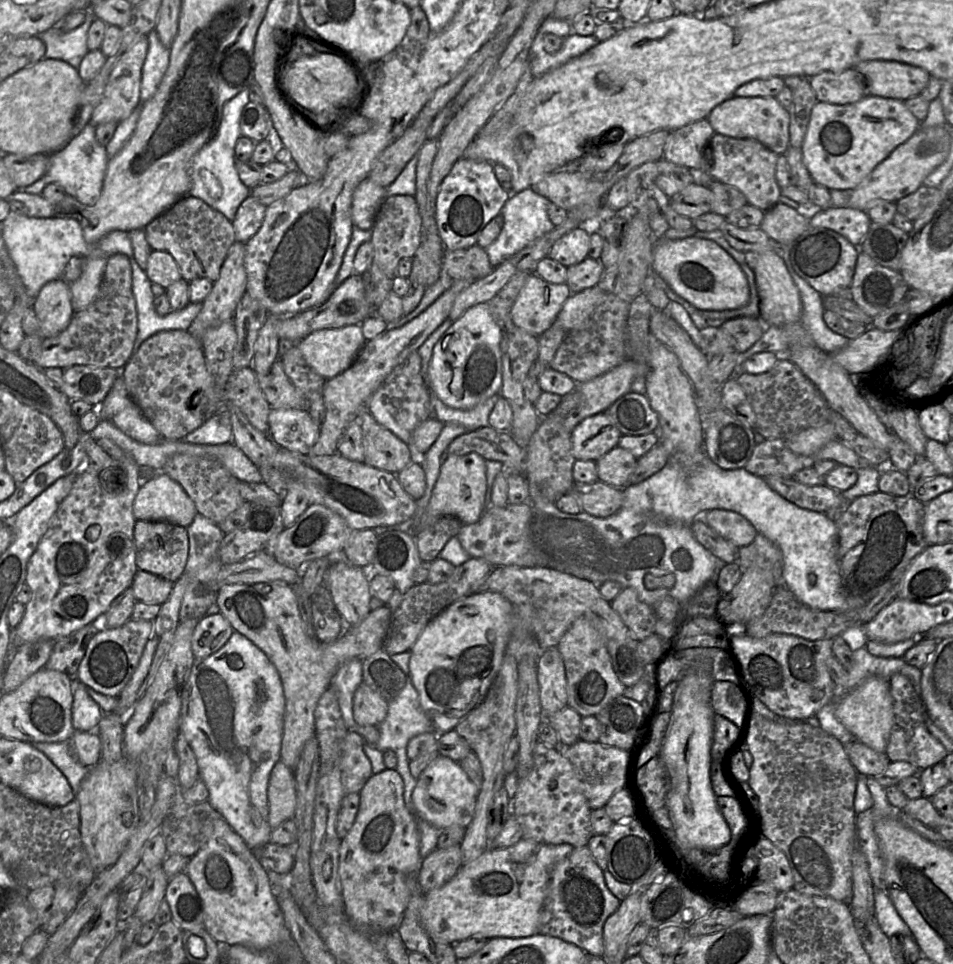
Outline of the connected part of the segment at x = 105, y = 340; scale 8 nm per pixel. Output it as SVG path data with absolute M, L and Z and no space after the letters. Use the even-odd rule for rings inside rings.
M121 253L113 254L107 260L96 299L86 309L76 312L65 330L42 340L41 352L34 364L41 369L83 365L120 370L134 354L137 331L138 315L129 258Z

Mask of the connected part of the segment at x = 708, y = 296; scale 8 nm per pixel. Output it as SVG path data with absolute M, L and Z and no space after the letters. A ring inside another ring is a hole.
M687 237L656 241L652 267L680 297L701 310L731 310L746 306L750 300L747 277L740 265L712 240Z

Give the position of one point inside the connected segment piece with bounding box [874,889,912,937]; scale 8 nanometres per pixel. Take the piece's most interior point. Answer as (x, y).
(887, 917)

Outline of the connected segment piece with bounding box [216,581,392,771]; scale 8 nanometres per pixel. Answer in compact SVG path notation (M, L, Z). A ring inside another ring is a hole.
M283 581L223 585L218 589L216 596L216 604L220 608L220 614L227 619L233 630L248 638L262 650L279 673L285 699L280 761L293 771L305 742L315 735L314 711L321 695L329 687L334 674L344 663L352 659L364 660L383 649L383 642L391 623L392 611L384 605L371 611L356 626L345 624L344 632L335 642L322 643L307 635L295 593L292 587Z

